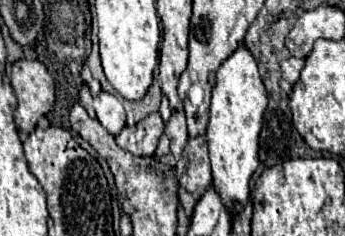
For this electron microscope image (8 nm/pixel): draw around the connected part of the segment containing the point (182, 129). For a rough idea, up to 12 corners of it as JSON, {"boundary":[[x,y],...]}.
{"boundary":[[174,111],[164,133],[178,159],[186,141],[186,115]]}

